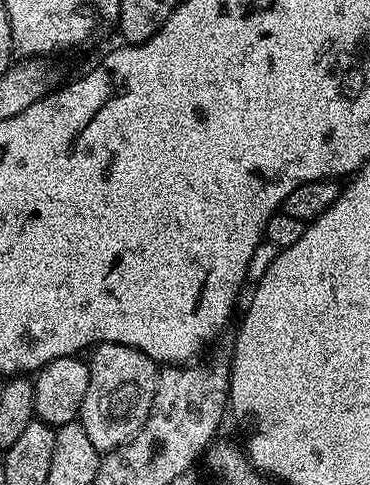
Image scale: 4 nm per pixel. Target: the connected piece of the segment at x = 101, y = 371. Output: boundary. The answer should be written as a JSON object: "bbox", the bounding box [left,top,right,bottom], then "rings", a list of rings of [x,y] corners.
{"bbox":[78,343,160,453],"rings":[[[116,343],[98,344],[90,352],[89,366],[89,389],[79,410],[78,422],[82,423],[85,433],[89,433],[89,441],[93,441],[100,453],[115,451],[133,438],[149,417],[160,368],[145,353]]]}

